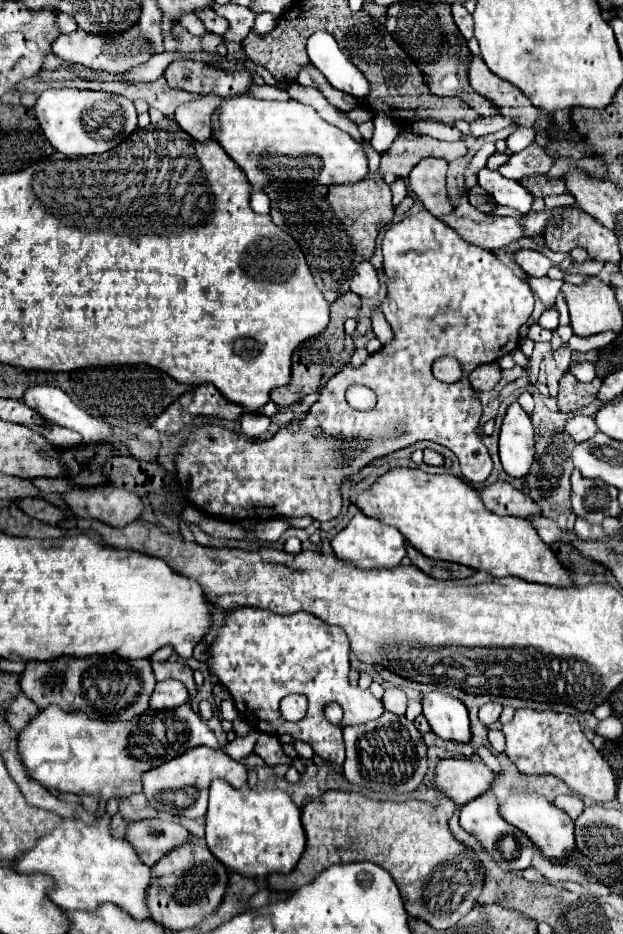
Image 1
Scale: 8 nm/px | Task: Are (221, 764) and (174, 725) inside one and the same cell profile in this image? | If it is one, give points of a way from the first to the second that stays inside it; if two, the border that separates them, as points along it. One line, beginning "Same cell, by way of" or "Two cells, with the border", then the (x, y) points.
Two cells, with the border (145, 772), (152, 768), (163, 766), (166, 762), (172, 761), (172, 758), (180, 757), (186, 750), (196, 746), (222, 749), (229, 757), (242, 761)

